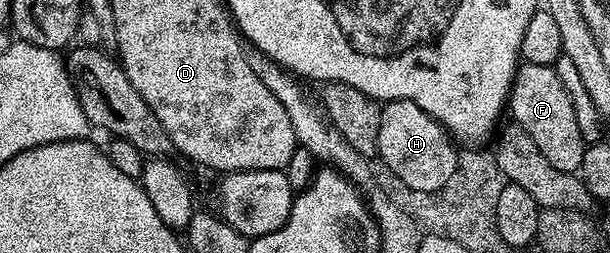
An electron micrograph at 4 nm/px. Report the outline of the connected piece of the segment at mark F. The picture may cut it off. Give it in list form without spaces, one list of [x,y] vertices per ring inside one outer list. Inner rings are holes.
[[[522,62],[513,79],[507,107],[510,112],[513,110],[512,122],[518,123],[523,129],[527,129],[531,141],[535,141],[535,145],[539,145],[543,157],[547,157],[547,161],[551,161],[551,165],[555,165],[555,169],[574,173],[580,172],[583,153],[587,144],[585,138],[579,133],[579,124],[575,121],[575,109],[571,106],[571,99],[567,97],[567,91],[563,89],[563,83],[559,81],[556,66],[548,67],[547,65],[531,65]]]

